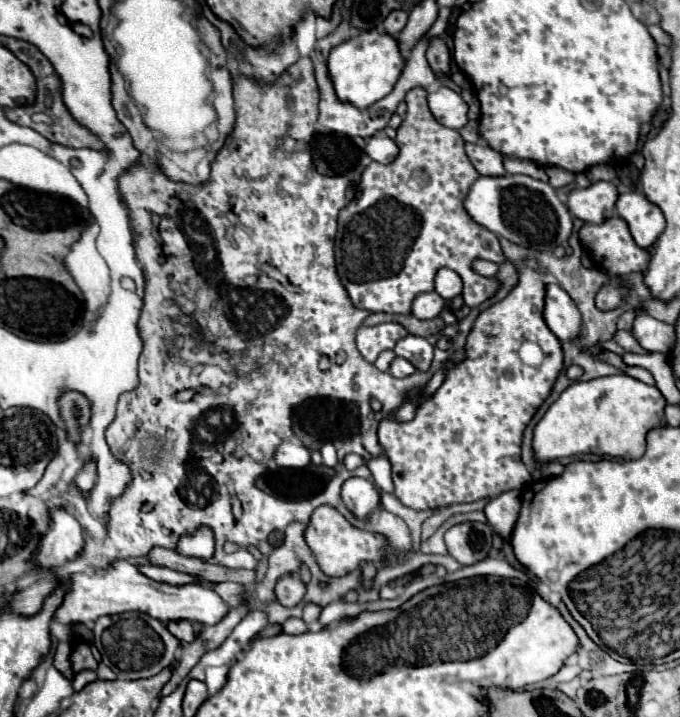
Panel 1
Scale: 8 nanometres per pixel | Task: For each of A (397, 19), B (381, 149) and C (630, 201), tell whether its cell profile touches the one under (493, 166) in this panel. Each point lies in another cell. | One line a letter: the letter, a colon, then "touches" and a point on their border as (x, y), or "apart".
A: apart
B: apart
C: apart

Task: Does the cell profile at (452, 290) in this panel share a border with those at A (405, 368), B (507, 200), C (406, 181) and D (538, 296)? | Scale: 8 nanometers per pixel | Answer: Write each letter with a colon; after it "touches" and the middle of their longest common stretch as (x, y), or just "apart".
A: apart
B: apart
C: touches (454, 271)
D: apart

